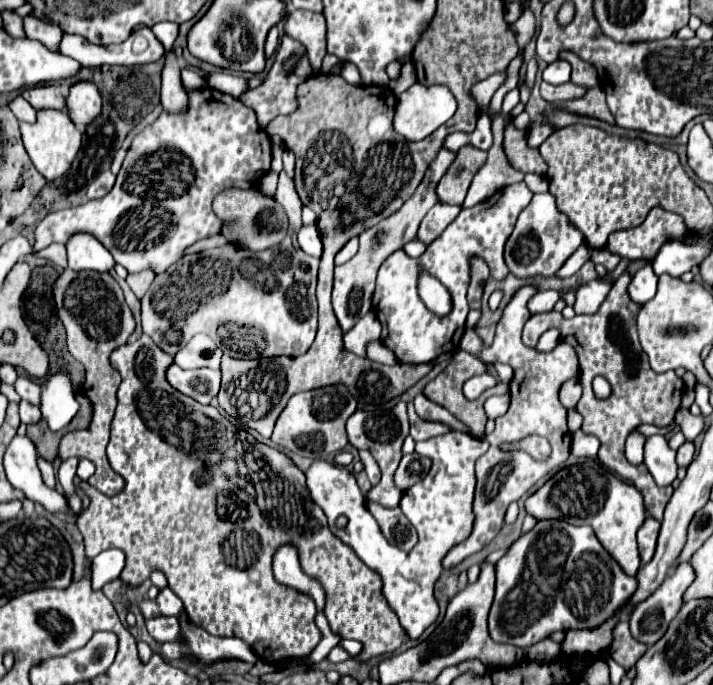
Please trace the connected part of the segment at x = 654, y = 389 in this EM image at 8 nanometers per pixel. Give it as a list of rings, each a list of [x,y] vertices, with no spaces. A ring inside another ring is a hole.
[[[624,272],[612,284],[612,290],[608,292],[606,300],[600,304],[598,312],[592,316],[574,316],[572,320],[566,320],[566,318],[558,316],[556,312],[530,316],[530,320],[526,322],[524,332],[522,332],[522,342],[526,342],[528,347],[535,348],[542,334],[548,328],[556,326],[562,332],[562,340],[568,340],[574,344],[574,348],[580,356],[580,368],[582,368],[580,382],[584,386],[584,394],[576,404],[576,410],[584,418],[582,430],[586,434],[594,434],[600,440],[598,460],[608,470],[616,472],[618,476],[622,476],[622,470],[626,470],[624,480],[630,482],[632,486],[636,486],[640,490],[640,494],[644,496],[646,514],[650,514],[656,520],[662,520],[664,508],[672,496],[672,486],[668,486],[668,488],[656,486],[652,474],[648,472],[644,463],[640,466],[632,466],[626,460],[626,464],[622,464],[624,440],[640,424],[654,424],[654,426],[670,424],[674,420],[676,410],[680,408],[680,396],[684,392],[684,384],[680,382],[680,378],[674,372],[656,374],[650,368],[648,358],[640,348],[638,332],[636,332],[636,314],[640,310],[640,304],[634,304],[626,292],[630,280],[632,280],[632,276],[628,272]],[[596,374],[604,376],[612,386],[612,392],[606,400],[598,400],[592,392],[590,384]]]

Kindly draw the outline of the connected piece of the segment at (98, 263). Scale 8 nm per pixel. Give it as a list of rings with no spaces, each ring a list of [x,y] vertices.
[[[79,232],[66,242],[68,268],[108,272],[114,268],[112,254],[91,234]]]

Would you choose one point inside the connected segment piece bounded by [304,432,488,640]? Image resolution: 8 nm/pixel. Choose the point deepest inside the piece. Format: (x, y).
(447, 492)

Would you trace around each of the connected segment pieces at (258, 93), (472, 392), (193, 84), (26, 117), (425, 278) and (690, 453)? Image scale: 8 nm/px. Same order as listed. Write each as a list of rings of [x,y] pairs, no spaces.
[[[288,34],[282,36],[282,42],[280,42],[280,48],[278,48],[278,54],[276,54],[276,60],[264,80],[262,86],[254,88],[254,90],[248,90],[244,96],[240,96],[240,100],[250,106],[256,116],[258,116],[258,124],[262,128],[266,128],[266,124],[278,116],[278,114],[290,114],[296,110],[296,88],[298,84],[302,84],[308,76],[312,76],[312,70],[310,70],[310,64],[308,64],[308,58],[306,58],[306,50],[302,44],[298,44],[294,38],[290,38]]]
[[[490,372],[472,376],[470,380],[464,382],[464,396],[470,398],[470,400],[474,400],[474,398],[478,398],[486,388],[492,388],[494,384],[496,384],[496,378],[494,378]]]
[[[187,69],[181,70],[181,79],[184,86],[192,88],[193,90],[202,89],[207,86],[207,83],[203,78],[201,78],[197,73]]]
[[[16,96],[8,106],[18,120],[22,120],[22,122],[34,122],[36,120],[36,110],[22,96]]]
[[[422,272],[418,278],[418,294],[424,306],[438,316],[446,316],[452,310],[452,298],[446,286],[427,272]]]
[[[684,442],[678,448],[678,452],[676,452],[676,464],[678,464],[678,468],[688,468],[692,458],[694,458],[694,444],[692,442]]]

